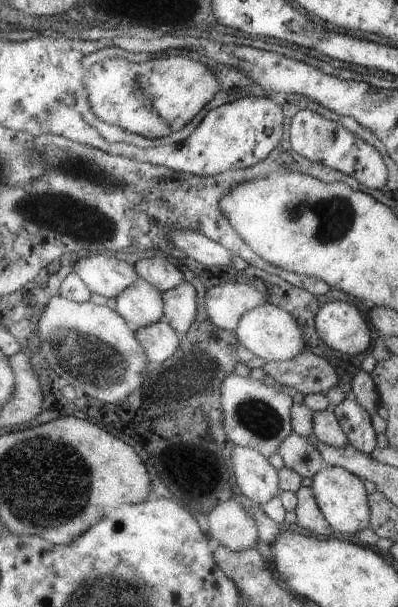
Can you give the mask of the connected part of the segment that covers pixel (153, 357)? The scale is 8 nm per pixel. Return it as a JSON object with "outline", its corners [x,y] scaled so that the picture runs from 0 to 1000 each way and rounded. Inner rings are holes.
{"outline":[[[410,526],[367,535],[344,539],[337,544],[342,562],[352,562],[357,578],[367,582],[374,598],[397,598],[427,590],[442,582],[450,568],[450,552]]]}

